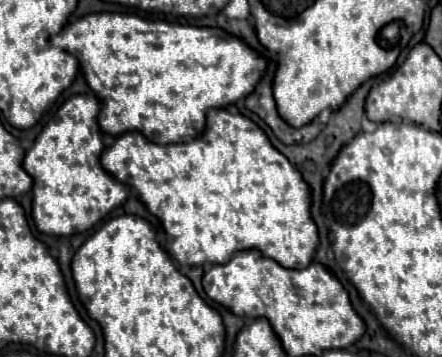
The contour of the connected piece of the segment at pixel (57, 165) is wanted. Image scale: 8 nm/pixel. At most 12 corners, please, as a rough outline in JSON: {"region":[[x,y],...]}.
{"region":[[71,97],[23,167],[33,221],[91,229],[127,201],[101,165],[101,101]]}

